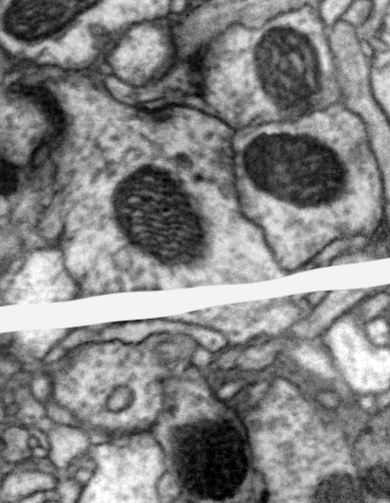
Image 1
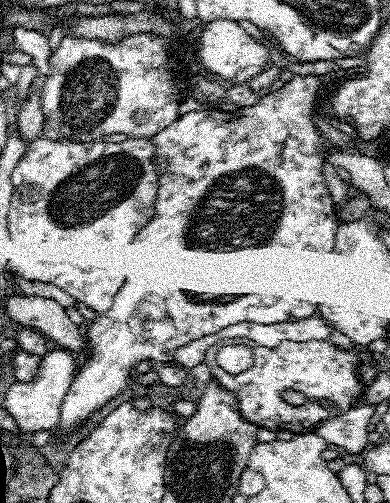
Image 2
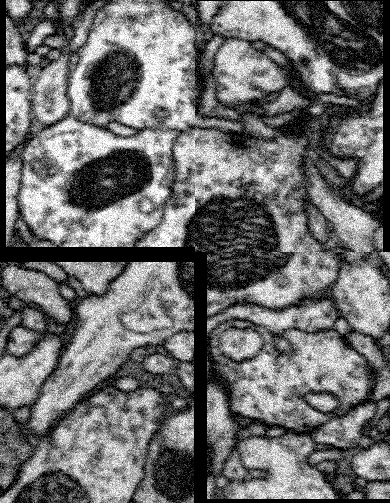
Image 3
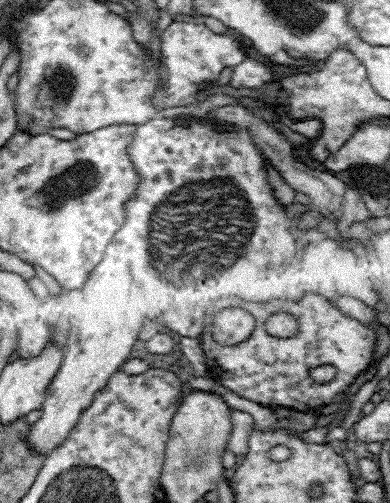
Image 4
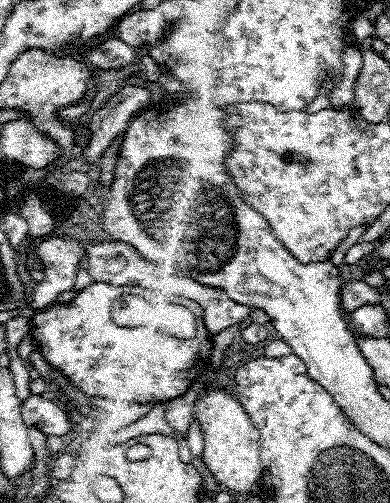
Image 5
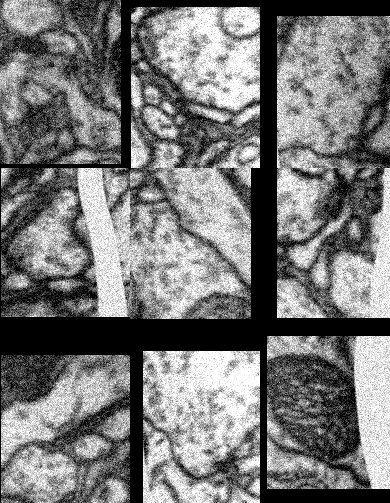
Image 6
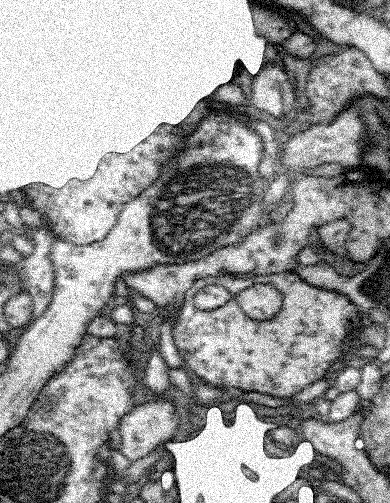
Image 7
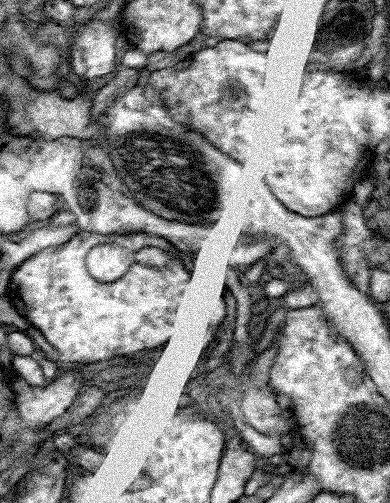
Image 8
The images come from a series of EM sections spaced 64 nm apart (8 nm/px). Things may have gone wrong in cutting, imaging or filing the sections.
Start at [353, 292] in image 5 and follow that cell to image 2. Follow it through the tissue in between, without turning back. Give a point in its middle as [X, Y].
[31, 341]

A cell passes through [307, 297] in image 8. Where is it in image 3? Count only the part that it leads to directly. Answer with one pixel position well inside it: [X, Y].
[127, 384]

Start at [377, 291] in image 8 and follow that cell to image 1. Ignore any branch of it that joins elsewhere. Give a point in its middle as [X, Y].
[377, 331]

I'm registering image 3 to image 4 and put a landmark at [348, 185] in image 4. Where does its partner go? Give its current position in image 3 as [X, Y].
[376, 224]

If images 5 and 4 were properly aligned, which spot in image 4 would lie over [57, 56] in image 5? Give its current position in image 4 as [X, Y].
[312, 68]

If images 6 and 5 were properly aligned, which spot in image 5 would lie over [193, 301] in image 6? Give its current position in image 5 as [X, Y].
[317, 454]

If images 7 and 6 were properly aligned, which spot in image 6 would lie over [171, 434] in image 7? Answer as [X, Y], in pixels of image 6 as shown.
[338, 295]

